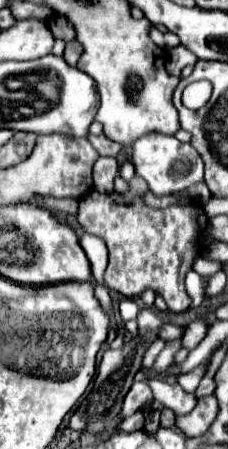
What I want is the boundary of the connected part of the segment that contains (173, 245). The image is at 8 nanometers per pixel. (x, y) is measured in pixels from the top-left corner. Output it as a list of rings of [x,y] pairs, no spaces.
[[[135,176],[129,182],[129,186],[131,190],[127,194],[117,194],[117,192],[101,194],[93,190],[91,194],[79,200],[79,214],[77,214],[79,224],[83,226],[85,232],[103,238],[109,248],[109,266],[105,270],[105,284],[109,290],[115,290],[127,298],[139,296],[149,286],[151,290],[159,292],[165,298],[171,312],[185,312],[191,306],[191,298],[185,290],[183,276],[191,268],[195,254],[199,254],[199,244],[197,244],[199,242],[199,226],[197,226],[199,208],[195,208],[193,204],[187,204],[187,206],[177,204],[165,210],[149,210],[141,202],[141,194],[147,192],[147,184],[139,176]]]

